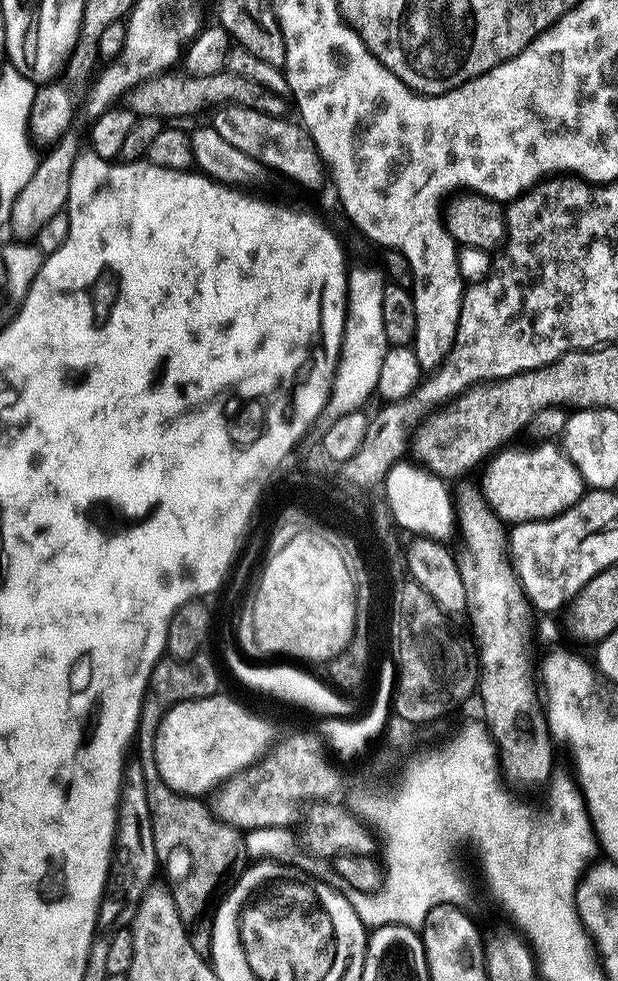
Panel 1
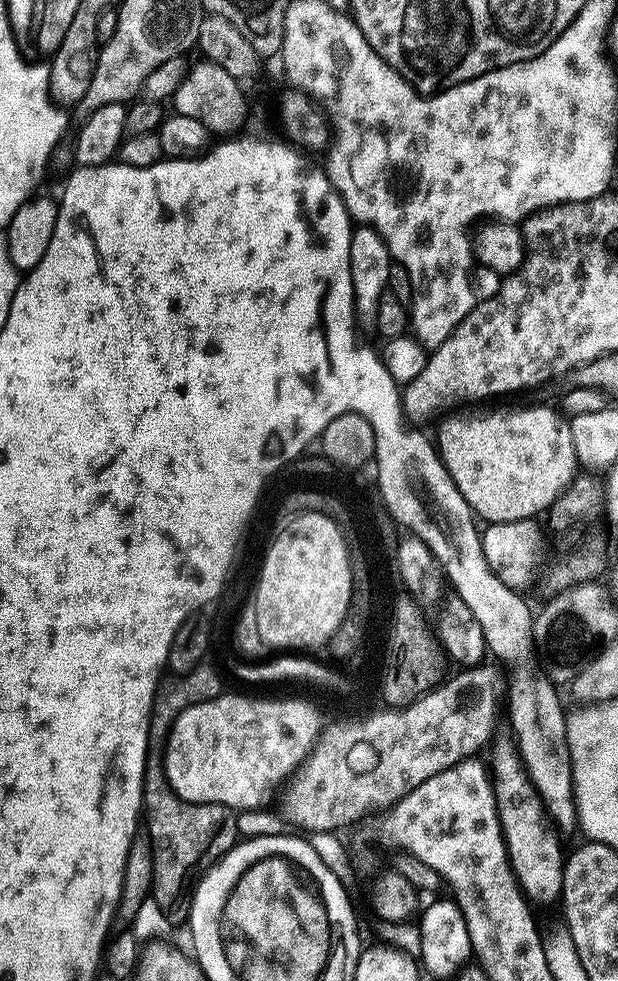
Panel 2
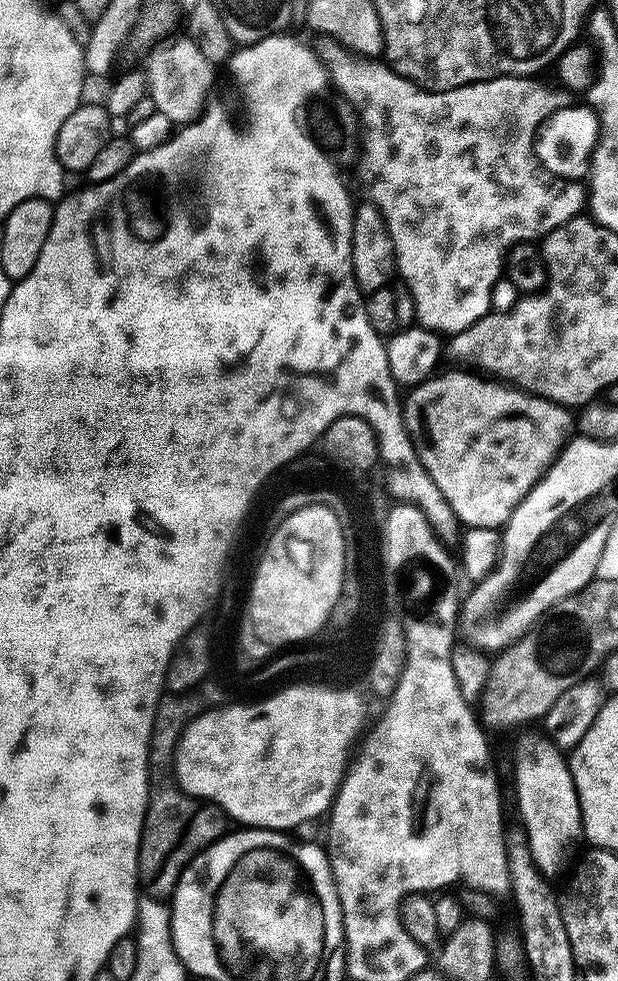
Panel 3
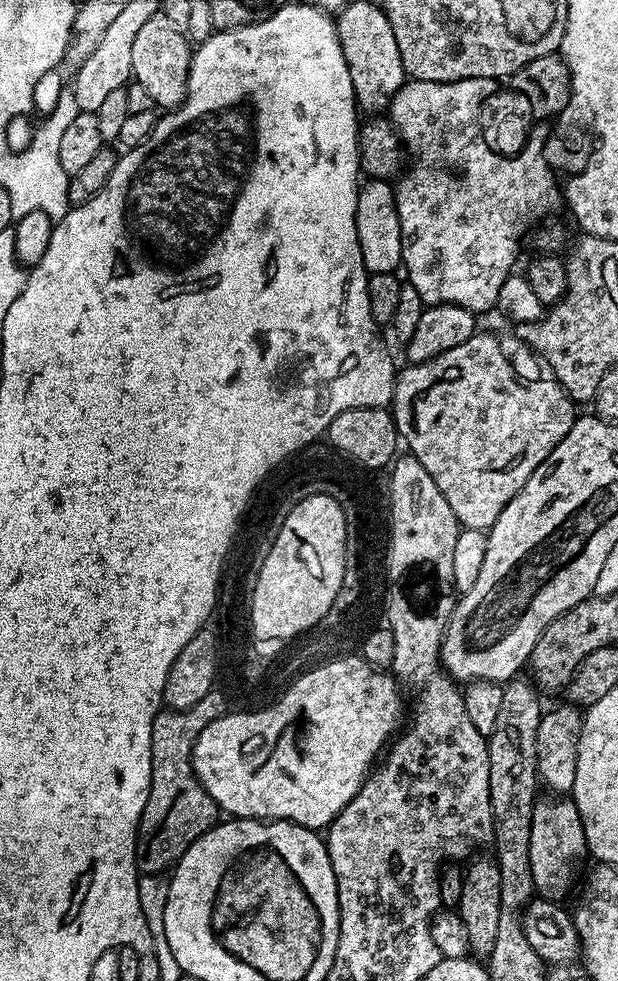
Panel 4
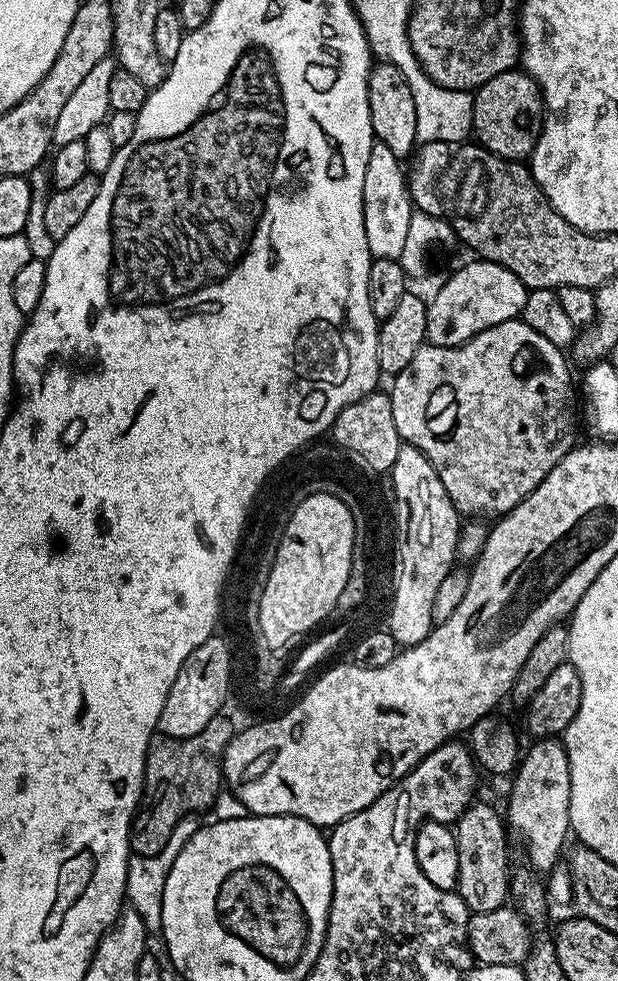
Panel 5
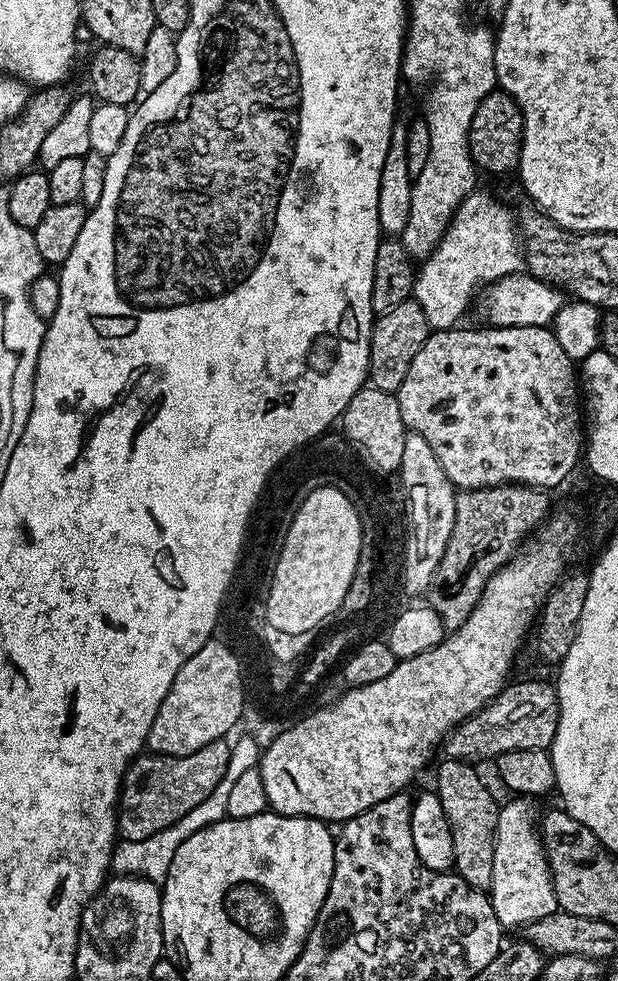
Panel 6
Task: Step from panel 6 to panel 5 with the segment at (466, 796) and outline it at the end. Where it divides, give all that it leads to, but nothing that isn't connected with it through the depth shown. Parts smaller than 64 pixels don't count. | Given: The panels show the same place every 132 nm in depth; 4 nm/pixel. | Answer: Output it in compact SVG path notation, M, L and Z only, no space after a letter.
M473 802L469 804L468 809L462 813L461 816L454 822L454 831L456 833L456 841L458 842L458 882L455 886L455 891L460 892L463 907L467 908L469 913L486 912L492 910L498 910L505 907L510 900L510 867L508 868L508 836L510 840L510 832L506 827L506 820L503 815L500 816L491 808L488 804L479 804L479 802Z

